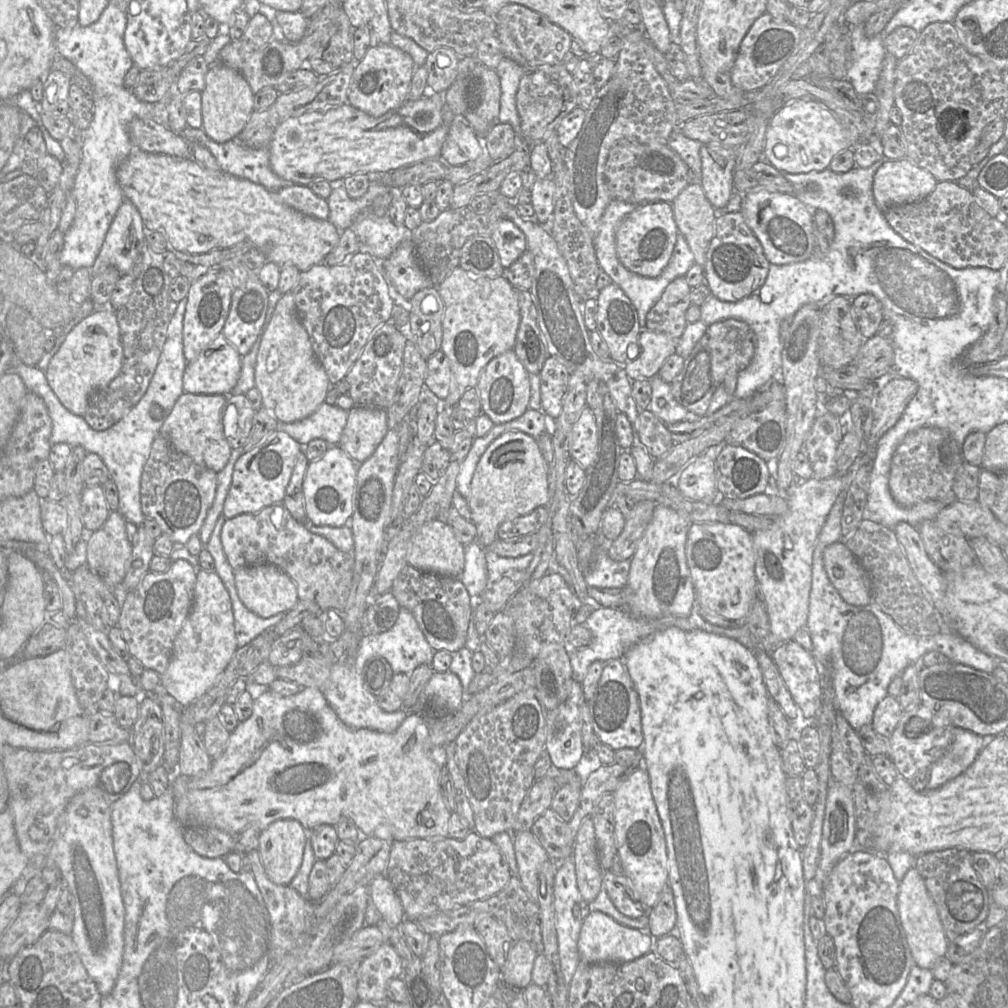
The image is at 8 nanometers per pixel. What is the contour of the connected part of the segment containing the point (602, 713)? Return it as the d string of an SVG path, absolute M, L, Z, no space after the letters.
M622 659L604 663L593 697L587 701L595 735L614 751L622 748L640 750L643 746L641 710L638 693Z

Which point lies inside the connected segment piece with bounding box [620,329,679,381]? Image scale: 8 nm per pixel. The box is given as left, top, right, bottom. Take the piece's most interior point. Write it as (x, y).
(654, 347)

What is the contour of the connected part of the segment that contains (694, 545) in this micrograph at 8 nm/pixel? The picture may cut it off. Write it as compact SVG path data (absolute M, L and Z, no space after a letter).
M692 523L688 529L685 554L696 605L730 621L743 621L757 588L752 533L733 523Z

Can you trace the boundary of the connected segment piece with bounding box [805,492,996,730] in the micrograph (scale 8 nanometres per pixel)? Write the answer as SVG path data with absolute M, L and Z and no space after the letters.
M845 492L837 497L831 511L819 533L812 560L812 584L809 598L809 612L806 623L813 648L812 655L821 669L821 677L829 676L831 687L838 708L847 722L854 730L863 725L870 725L877 704L888 695L888 686L892 679L902 674L904 669L912 663L920 662L922 657L930 651L939 651L947 656L950 661L973 667L977 670L991 673L996 668L996 659L991 655L979 650L968 640L964 639L952 630L931 635L921 636L910 633L897 625L893 619L884 613L878 605L872 601L864 606L854 606L846 603L838 591L832 585L823 562L824 549L840 540L845 539L842 535L841 518L844 508Z

